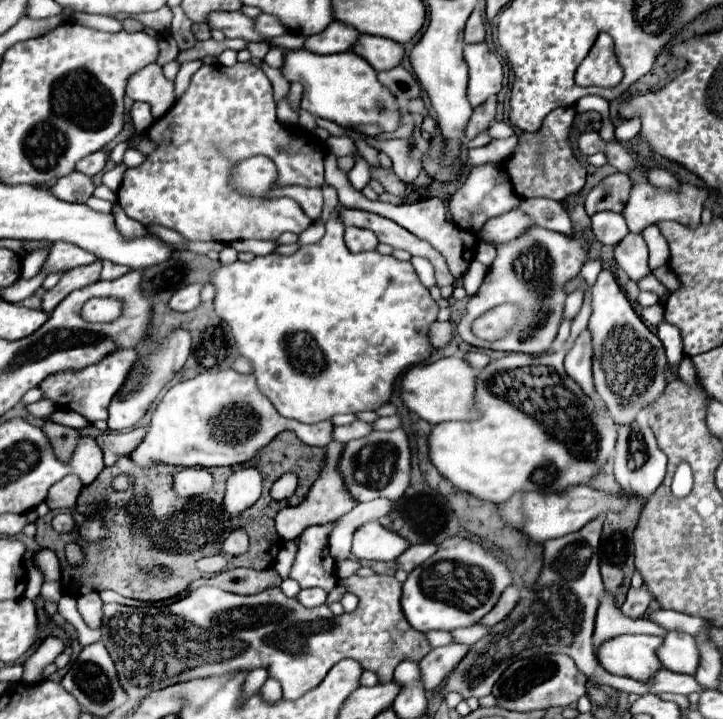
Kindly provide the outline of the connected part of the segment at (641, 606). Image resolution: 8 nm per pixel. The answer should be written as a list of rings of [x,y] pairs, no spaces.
[[[644,586],[640,590],[630,588],[628,596],[626,596],[624,604],[622,604],[622,612],[626,616],[630,616],[630,618],[642,618],[650,602],[652,602],[652,594]]]

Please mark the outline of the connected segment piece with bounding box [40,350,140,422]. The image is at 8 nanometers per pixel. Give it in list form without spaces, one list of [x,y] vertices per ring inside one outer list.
[[[116,350],[114,354],[108,354],[102,362],[88,366],[80,372],[52,374],[40,384],[40,388],[44,392],[44,398],[54,400],[64,410],[68,406],[70,410],[82,414],[90,422],[108,420],[108,404],[112,402],[112,396],[116,396],[116,392],[122,388],[124,380],[128,378],[128,372],[132,372],[132,368],[138,362],[140,362],[140,356],[136,350]]]

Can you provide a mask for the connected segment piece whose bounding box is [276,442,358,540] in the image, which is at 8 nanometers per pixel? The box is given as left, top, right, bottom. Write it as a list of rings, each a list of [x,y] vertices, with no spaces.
[[[340,442],[328,444],[326,446],[326,466],[324,466],[320,478],[310,488],[308,498],[298,506],[284,508],[276,514],[276,530],[280,532],[282,540],[298,538],[300,532],[304,532],[304,528],[308,528],[312,524],[326,524],[326,522],[338,520],[340,516],[348,514],[358,504],[356,500],[352,500],[348,496],[348,488],[344,488],[344,480],[340,480],[340,472],[336,472],[336,460],[340,460],[340,452],[344,452],[344,444],[340,444]]]

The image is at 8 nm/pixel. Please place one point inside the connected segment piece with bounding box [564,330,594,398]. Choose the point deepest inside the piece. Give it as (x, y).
(578, 363)

